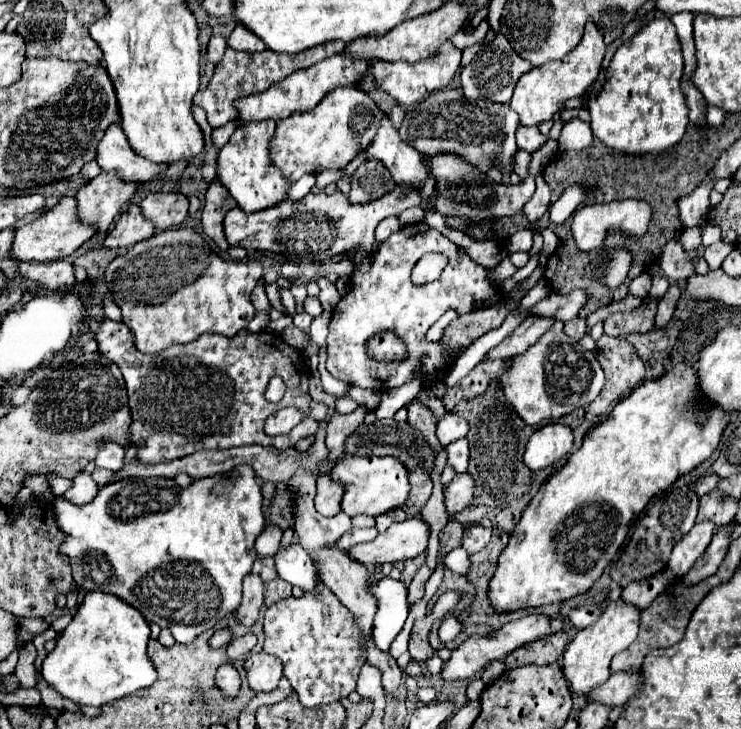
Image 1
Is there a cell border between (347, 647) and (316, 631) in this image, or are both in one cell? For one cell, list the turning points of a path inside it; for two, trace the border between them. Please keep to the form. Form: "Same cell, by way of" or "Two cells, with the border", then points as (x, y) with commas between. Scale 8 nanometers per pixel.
Same cell, by way of (336, 643), (328, 634)

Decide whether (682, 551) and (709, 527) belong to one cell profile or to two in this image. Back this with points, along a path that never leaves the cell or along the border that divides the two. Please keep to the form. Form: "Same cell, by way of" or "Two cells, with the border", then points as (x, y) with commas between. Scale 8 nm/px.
Same cell, by way of (694, 534)

